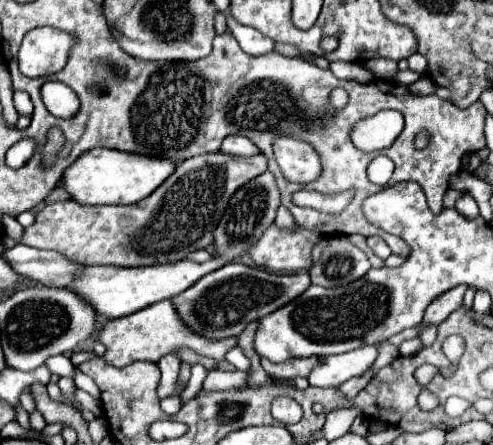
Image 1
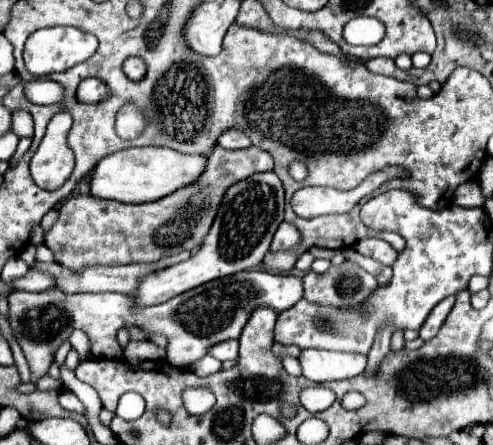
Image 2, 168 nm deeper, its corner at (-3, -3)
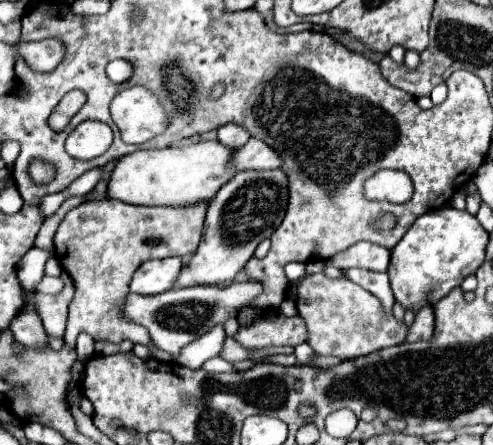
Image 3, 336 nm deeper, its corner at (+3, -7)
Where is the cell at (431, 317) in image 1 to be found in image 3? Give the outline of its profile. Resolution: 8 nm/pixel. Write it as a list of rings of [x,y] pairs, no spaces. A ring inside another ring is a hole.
[[[428,306],[428,308],[422,308],[422,310],[416,314],[414,324],[412,324],[410,330],[408,330],[406,340],[408,340],[408,342],[430,340],[432,334],[434,334],[434,310]]]

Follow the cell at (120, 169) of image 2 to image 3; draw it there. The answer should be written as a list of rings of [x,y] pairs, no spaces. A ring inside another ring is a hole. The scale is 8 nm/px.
[[[198,142],[192,146],[170,146],[164,150],[136,150],[132,154],[122,156],[108,180],[108,198],[116,198],[126,204],[140,204],[140,206],[174,206],[174,204],[194,204],[194,202],[208,202],[216,188],[222,188],[236,172],[228,168],[228,160],[232,158],[232,150],[224,148],[220,142]]]

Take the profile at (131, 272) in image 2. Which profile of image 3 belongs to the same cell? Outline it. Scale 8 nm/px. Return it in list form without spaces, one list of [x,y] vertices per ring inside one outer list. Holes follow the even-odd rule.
[[[178,256],[148,260],[134,272],[134,278],[130,282],[130,292],[142,296],[166,292],[172,288],[180,268],[182,268],[182,260]]]

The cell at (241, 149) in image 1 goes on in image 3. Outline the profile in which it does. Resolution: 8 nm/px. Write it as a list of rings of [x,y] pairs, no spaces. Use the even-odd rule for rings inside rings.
[[[226,124],[226,126],[218,128],[218,140],[220,140],[224,146],[232,148],[232,150],[242,148],[242,146],[248,142],[248,138],[250,138],[248,132],[244,132],[244,128],[240,128],[240,126],[236,126],[236,124]]]

